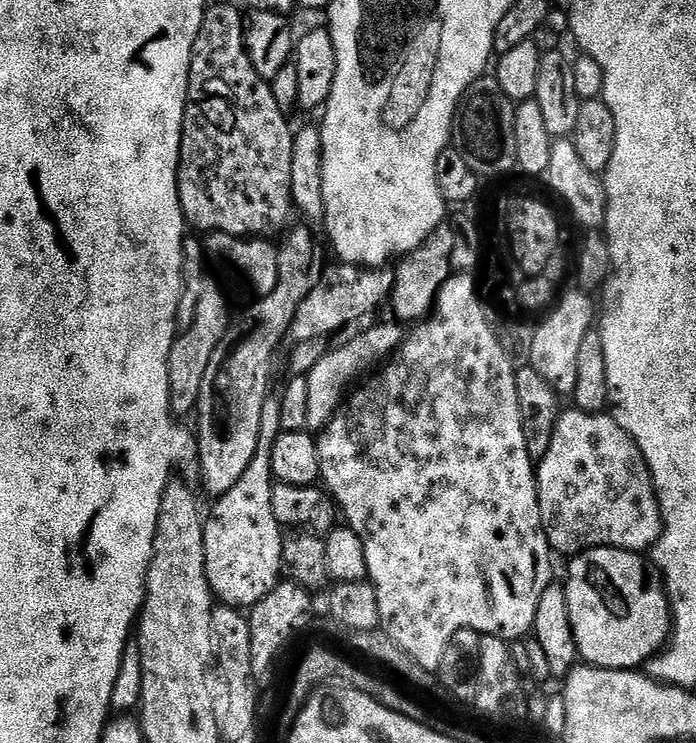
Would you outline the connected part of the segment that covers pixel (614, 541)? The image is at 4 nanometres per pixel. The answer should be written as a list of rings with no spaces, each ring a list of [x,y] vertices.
[[[579,410],[561,411],[558,422],[554,426],[554,438],[550,442],[550,450],[538,461],[536,468],[536,489],[538,490],[538,502],[540,503],[540,513],[542,514],[542,526],[551,546],[553,553],[564,555],[564,558],[579,556],[581,552],[589,552],[591,548],[617,548],[627,552],[647,553],[653,544],[658,542],[658,538],[664,532],[664,519],[660,516],[660,503],[656,497],[656,488],[652,484],[652,475],[644,462],[644,456],[638,450],[638,446],[618,426],[618,422],[611,414],[597,414],[595,412],[581,412]]]

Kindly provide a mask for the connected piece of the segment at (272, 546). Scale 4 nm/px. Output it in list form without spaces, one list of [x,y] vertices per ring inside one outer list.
[[[270,394],[262,406],[262,430],[258,438],[258,454],[254,462],[246,466],[246,474],[238,478],[238,486],[219,497],[204,522],[206,546],[206,578],[212,587],[212,595],[221,605],[241,610],[251,609],[281,579],[282,525],[274,518],[272,509],[272,467],[270,454],[282,426],[280,397]]]

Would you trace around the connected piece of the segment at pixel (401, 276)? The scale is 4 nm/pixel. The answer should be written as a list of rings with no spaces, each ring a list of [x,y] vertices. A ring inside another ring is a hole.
[[[445,220],[428,235],[426,242],[422,242],[422,246],[415,248],[395,265],[397,268],[394,268],[394,286],[392,287],[390,305],[392,304],[392,312],[397,316],[393,317],[397,321],[419,322],[431,313],[432,305],[436,303],[437,294],[453,273],[453,250],[453,226]]]

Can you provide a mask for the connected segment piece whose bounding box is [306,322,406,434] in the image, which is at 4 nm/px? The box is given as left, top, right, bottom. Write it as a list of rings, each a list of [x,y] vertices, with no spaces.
[[[378,322],[370,330],[366,330],[366,334],[358,334],[358,338],[354,338],[354,342],[348,342],[328,351],[322,358],[322,362],[318,362],[318,366],[314,366],[314,370],[310,370],[310,374],[307,376],[310,386],[306,413],[307,431],[313,434],[323,432],[324,427],[332,421],[332,415],[340,409],[341,404],[345,403],[350,389],[357,383],[355,380],[367,368],[374,367],[379,360],[387,361],[399,348],[400,341],[404,339],[406,332],[405,329],[400,329],[403,327],[399,323],[391,323]]]

